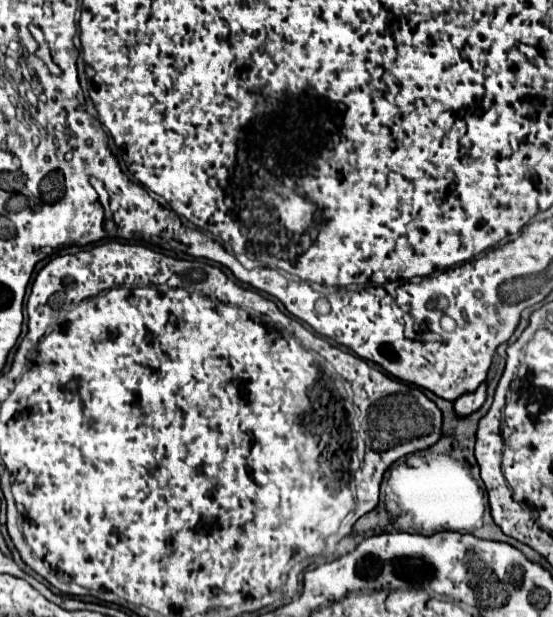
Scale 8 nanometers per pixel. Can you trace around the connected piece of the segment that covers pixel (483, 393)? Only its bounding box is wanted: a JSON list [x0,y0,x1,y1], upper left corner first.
[455,382,487,416]

